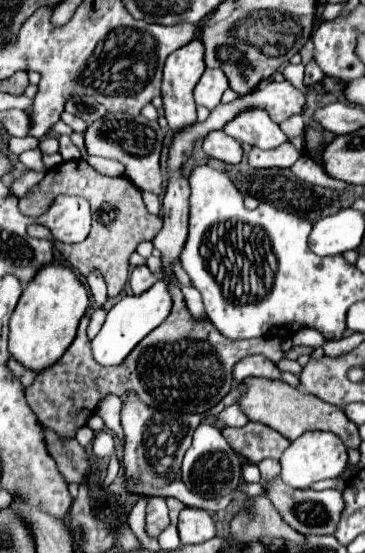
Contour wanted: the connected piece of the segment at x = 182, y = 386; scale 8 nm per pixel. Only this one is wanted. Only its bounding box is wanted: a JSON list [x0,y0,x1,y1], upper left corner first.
[25,284,279,438]

